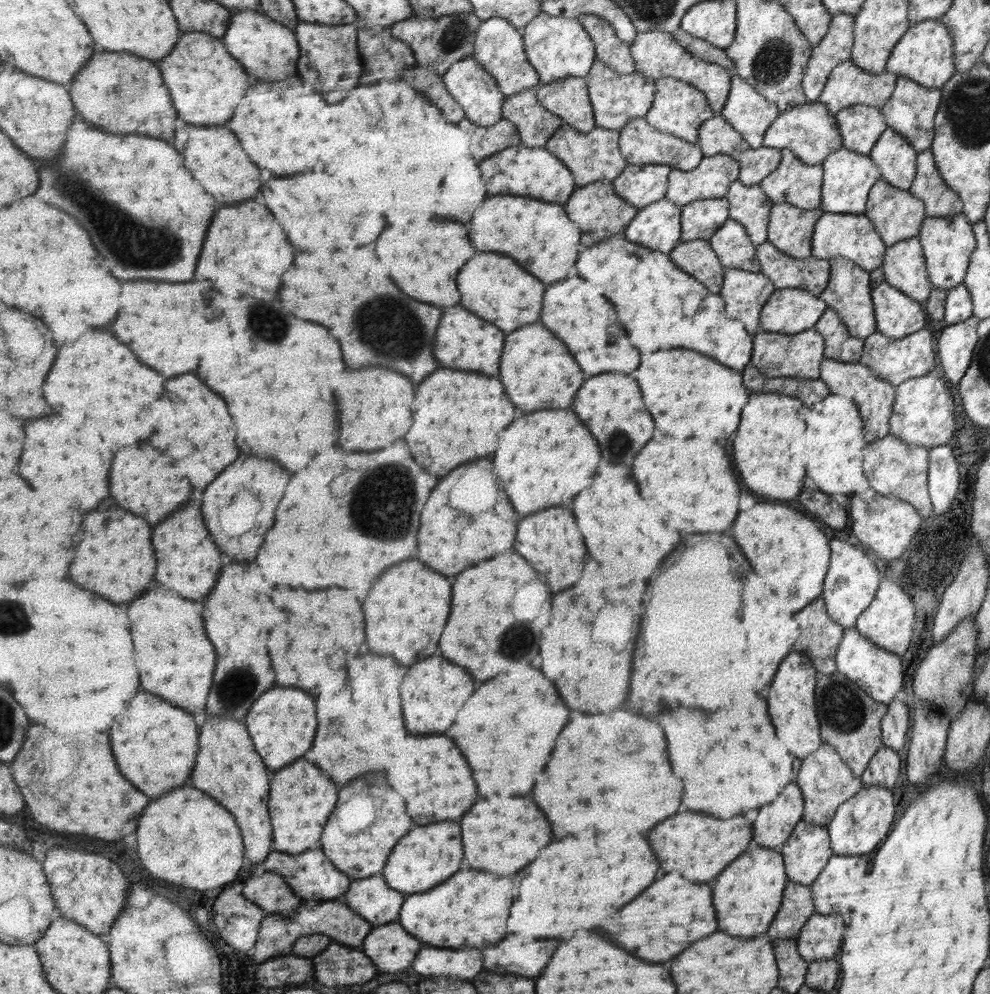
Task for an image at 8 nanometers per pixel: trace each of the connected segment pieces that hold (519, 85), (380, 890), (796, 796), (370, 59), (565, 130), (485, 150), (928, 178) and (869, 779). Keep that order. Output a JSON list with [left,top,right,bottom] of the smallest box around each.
[[473,17,541,96],[343,874,405,928],[755,783,803,849],[358,27,417,84],[546,122,629,187],[457,117,522,162],[908,148,962,217],[860,745,901,791]]

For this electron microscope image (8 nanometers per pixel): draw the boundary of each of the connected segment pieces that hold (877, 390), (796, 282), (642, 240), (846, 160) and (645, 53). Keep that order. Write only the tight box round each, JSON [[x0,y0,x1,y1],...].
[[818,358,895,443],[755,241,828,297],[625,197,683,254],[820,147,880,214],[631,32,732,115]]

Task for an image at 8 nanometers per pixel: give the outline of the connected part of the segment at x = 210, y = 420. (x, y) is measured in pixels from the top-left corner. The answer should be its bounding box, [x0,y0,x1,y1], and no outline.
[147,374,239,490]

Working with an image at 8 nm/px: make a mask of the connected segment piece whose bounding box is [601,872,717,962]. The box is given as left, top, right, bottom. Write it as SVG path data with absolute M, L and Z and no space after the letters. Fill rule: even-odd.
M679 872L665 874L661 880L657 880L635 904L627 904L615 918L611 918L603 928L609 938L619 940L623 948L629 952L635 952L635 956L643 956L645 960L655 960L655 962L665 962L681 954L685 948L689 948L695 940L711 934L717 930L715 922L715 910L711 906L711 888L707 884L695 884L687 880ZM671 926L683 926L689 934L681 942L673 942L669 938L669 928Z

